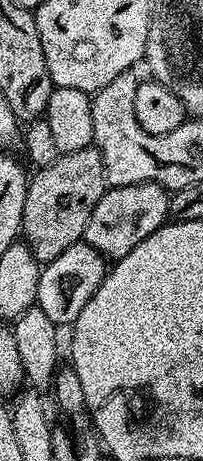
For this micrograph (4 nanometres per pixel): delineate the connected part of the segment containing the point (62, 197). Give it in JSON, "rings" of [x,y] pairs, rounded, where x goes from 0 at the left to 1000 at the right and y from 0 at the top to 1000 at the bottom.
{"rings":[[[458,317],[419,325],[305,332],[256,356],[197,362],[172,375],[133,395],[103,512],[163,542],[172,557],[197,568],[232,570],[281,560],[340,534],[404,523],[438,466],[522,416],[527,397],[512,386],[507,345],[493,330]]]}

